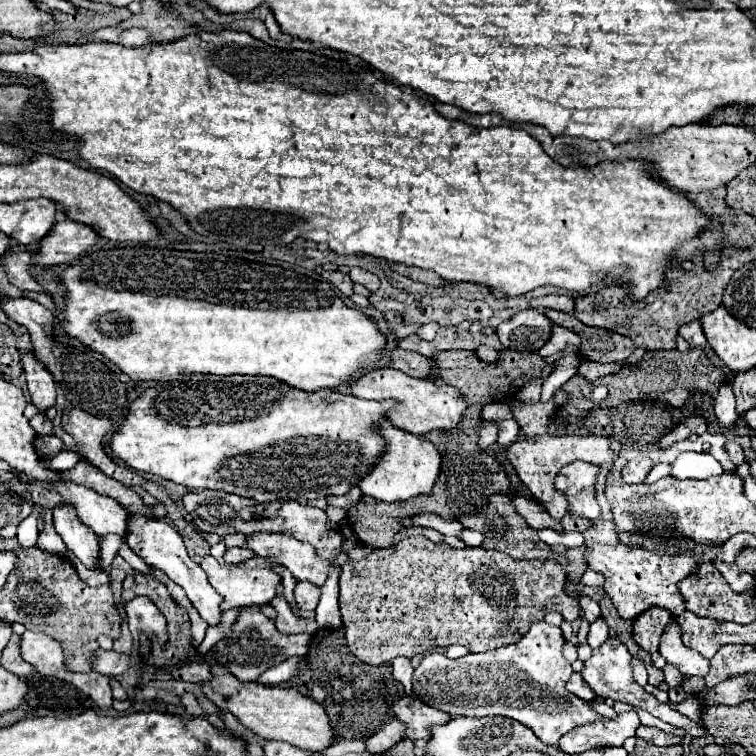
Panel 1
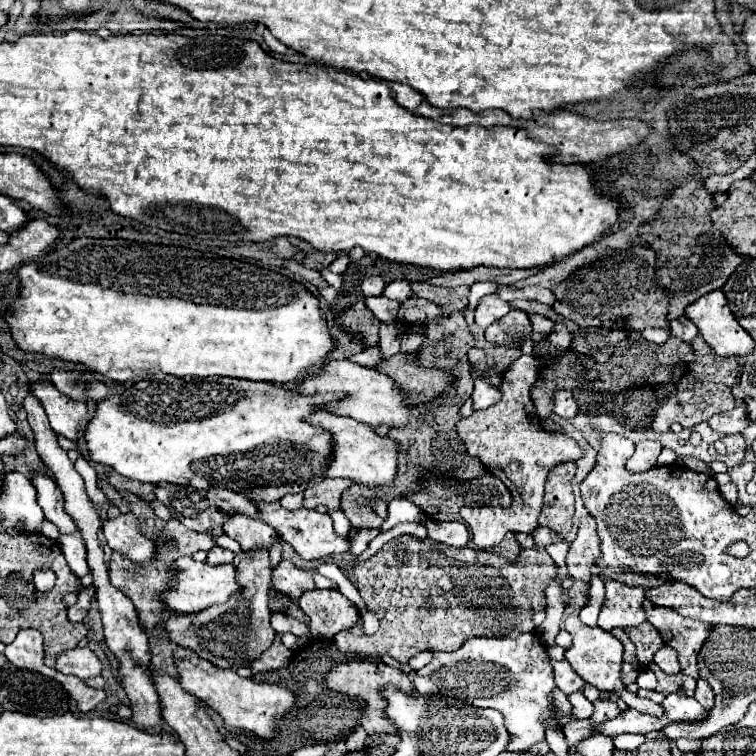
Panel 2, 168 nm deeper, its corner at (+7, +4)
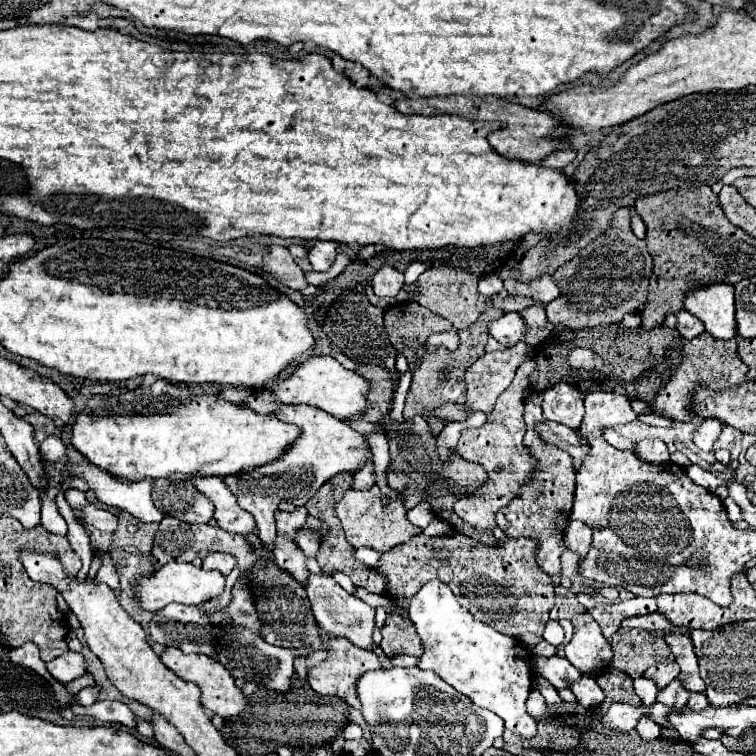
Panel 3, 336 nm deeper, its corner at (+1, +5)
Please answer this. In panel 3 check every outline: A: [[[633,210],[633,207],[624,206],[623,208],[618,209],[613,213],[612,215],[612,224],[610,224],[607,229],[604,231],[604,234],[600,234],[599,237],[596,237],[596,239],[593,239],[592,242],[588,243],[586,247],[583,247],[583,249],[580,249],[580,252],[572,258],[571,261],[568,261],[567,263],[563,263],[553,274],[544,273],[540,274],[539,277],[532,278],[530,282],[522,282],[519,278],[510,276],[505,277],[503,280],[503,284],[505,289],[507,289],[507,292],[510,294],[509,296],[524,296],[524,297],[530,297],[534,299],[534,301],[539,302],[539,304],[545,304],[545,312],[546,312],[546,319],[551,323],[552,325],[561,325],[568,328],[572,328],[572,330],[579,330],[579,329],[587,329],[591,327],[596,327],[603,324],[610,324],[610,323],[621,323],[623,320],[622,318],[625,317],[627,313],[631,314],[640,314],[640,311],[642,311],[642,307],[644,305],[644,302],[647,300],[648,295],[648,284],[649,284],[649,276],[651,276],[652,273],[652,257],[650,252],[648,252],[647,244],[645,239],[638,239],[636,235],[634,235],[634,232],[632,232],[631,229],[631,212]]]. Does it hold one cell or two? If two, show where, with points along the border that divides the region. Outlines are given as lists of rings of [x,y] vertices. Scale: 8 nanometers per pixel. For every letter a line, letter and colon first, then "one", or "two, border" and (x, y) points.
A: two, border (552, 274), (552, 279), (558, 288), (558, 295), (545, 304)

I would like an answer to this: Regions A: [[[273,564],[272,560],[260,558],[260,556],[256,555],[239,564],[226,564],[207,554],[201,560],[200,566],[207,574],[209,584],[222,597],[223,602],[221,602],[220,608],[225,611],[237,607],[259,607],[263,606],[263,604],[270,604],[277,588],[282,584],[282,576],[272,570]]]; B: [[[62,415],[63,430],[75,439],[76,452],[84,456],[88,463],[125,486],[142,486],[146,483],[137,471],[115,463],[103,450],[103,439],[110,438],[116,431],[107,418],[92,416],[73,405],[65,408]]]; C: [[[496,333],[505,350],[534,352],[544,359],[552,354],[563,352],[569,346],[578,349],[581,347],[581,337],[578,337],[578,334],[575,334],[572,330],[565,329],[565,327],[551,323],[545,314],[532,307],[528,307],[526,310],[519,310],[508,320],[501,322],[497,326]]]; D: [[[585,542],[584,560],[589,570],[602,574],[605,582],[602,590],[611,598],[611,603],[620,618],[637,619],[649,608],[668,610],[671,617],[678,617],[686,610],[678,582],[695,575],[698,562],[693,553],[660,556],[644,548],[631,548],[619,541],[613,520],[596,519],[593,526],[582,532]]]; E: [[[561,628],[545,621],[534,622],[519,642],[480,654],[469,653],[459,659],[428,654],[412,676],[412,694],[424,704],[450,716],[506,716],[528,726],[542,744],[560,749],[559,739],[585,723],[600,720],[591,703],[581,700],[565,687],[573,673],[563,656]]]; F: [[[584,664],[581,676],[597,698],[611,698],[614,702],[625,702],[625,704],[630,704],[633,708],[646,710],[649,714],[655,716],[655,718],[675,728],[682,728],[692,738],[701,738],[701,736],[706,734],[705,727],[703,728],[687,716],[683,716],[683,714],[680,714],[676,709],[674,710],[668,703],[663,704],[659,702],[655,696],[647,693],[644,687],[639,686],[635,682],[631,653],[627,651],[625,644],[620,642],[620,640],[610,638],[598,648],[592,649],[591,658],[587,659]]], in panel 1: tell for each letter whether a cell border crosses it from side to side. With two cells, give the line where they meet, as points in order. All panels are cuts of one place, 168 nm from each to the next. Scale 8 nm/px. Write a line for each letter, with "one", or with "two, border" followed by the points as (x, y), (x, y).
A: one
B: one
C: two, border (552, 323), (548, 339), (537, 352)
D: one
E: one
F: one

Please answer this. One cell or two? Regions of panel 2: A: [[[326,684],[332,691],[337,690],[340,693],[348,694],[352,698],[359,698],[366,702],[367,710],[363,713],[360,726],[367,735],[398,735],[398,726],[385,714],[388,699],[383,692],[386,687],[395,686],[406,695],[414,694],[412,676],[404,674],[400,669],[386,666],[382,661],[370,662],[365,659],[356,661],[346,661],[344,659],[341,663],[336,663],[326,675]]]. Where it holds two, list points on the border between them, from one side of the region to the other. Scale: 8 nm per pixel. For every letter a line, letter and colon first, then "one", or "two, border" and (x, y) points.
A: one

